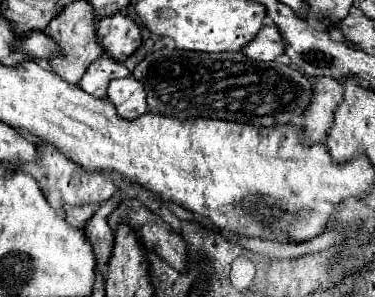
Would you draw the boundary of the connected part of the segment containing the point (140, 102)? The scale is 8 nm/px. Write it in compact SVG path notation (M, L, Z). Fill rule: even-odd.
M133 75L125 79L113 79L109 83L107 95L109 95L109 101L115 105L117 113L125 119L137 119L147 111L145 89Z

